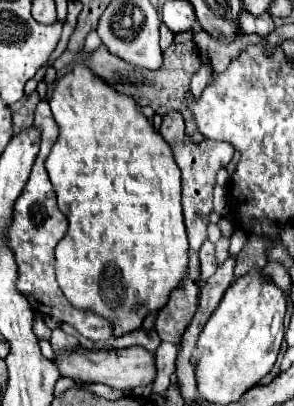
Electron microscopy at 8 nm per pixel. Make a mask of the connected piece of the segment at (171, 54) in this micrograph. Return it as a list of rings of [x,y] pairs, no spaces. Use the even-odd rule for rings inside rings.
[[[172,43],[164,51],[164,63],[162,63],[162,67],[158,71],[136,69],[134,65],[128,65],[120,57],[110,55],[108,49],[104,49],[104,45],[98,47],[96,53],[92,53],[88,65],[94,69],[94,73],[98,73],[98,77],[102,77],[104,81],[108,81],[114,89],[118,89],[120,93],[132,95],[140,105],[150,105],[158,115],[166,115],[170,109],[180,111],[184,115],[184,121],[186,121],[186,135],[194,143],[200,143],[204,139],[200,135],[200,131],[196,129],[196,125],[192,125],[192,113],[188,113],[188,109],[184,105],[184,97],[186,97],[186,91],[190,87],[190,77],[200,67],[200,53],[198,53],[196,43],[192,43],[192,45],[188,45],[188,43],[184,43],[184,45]]]

